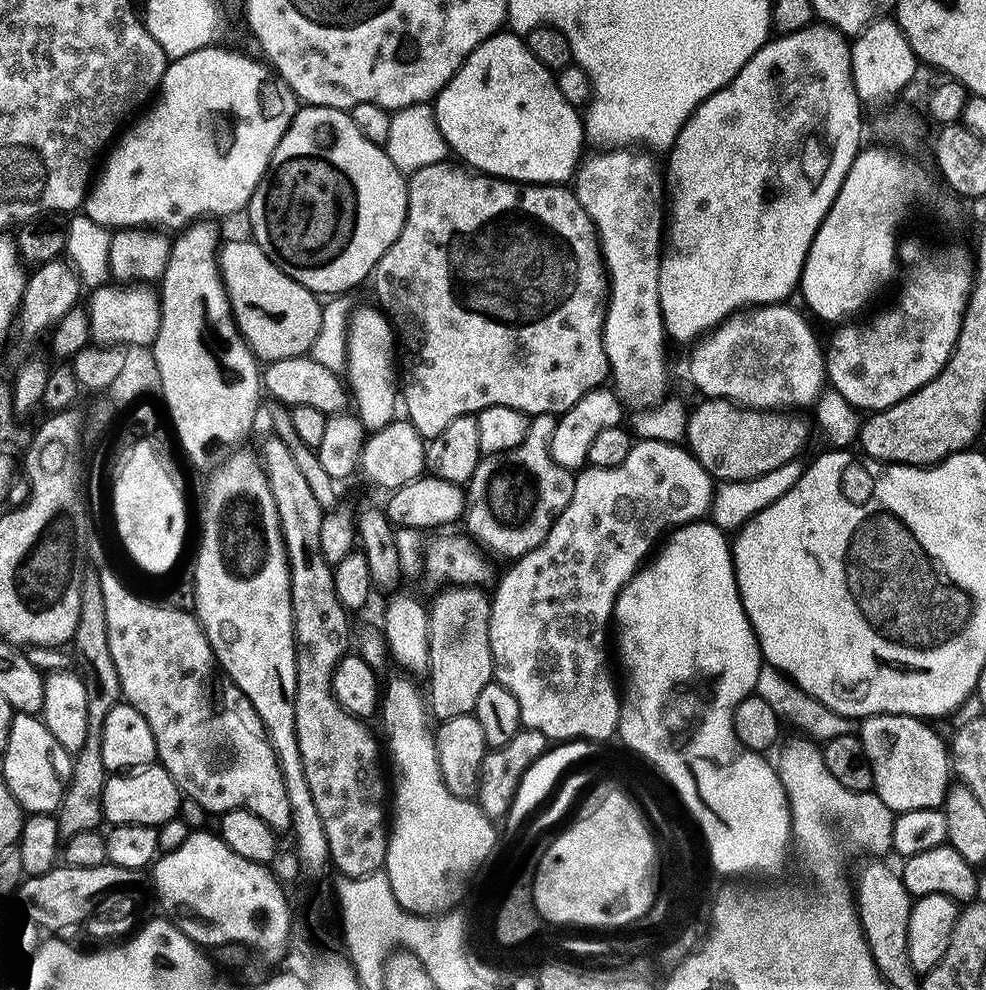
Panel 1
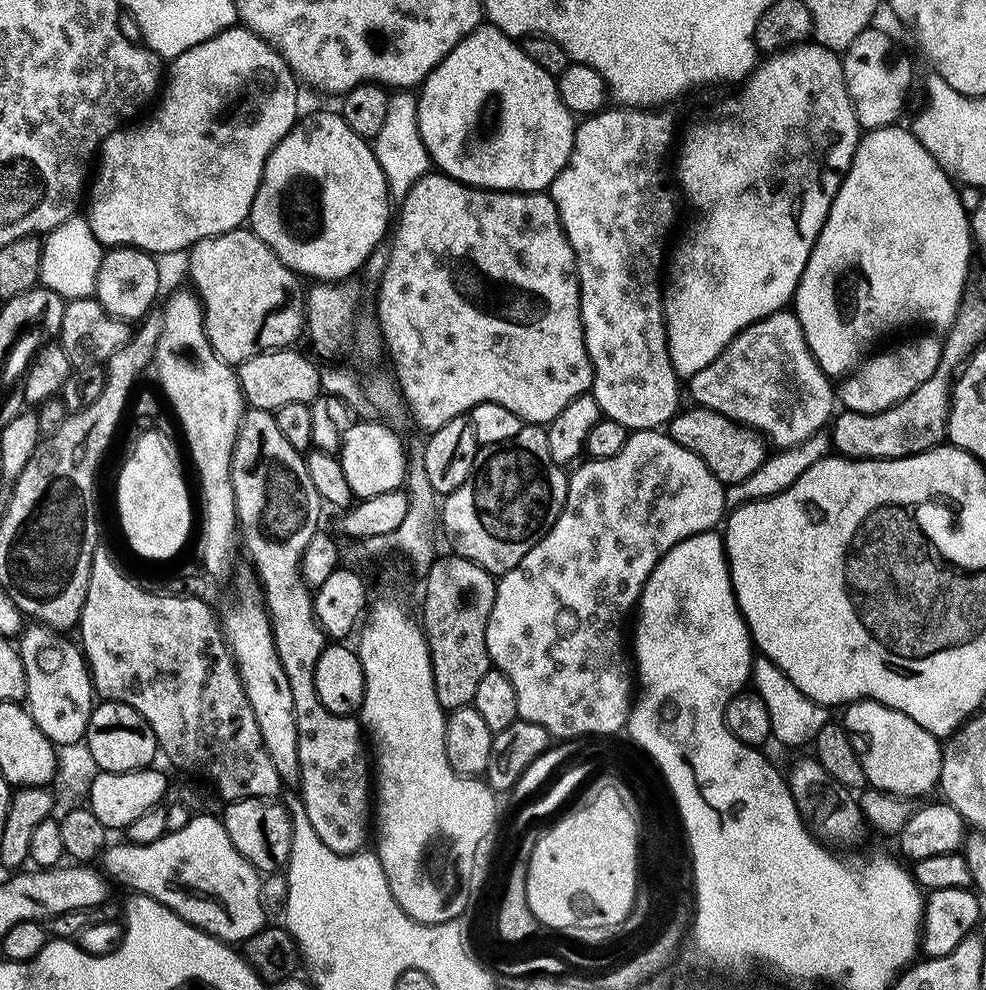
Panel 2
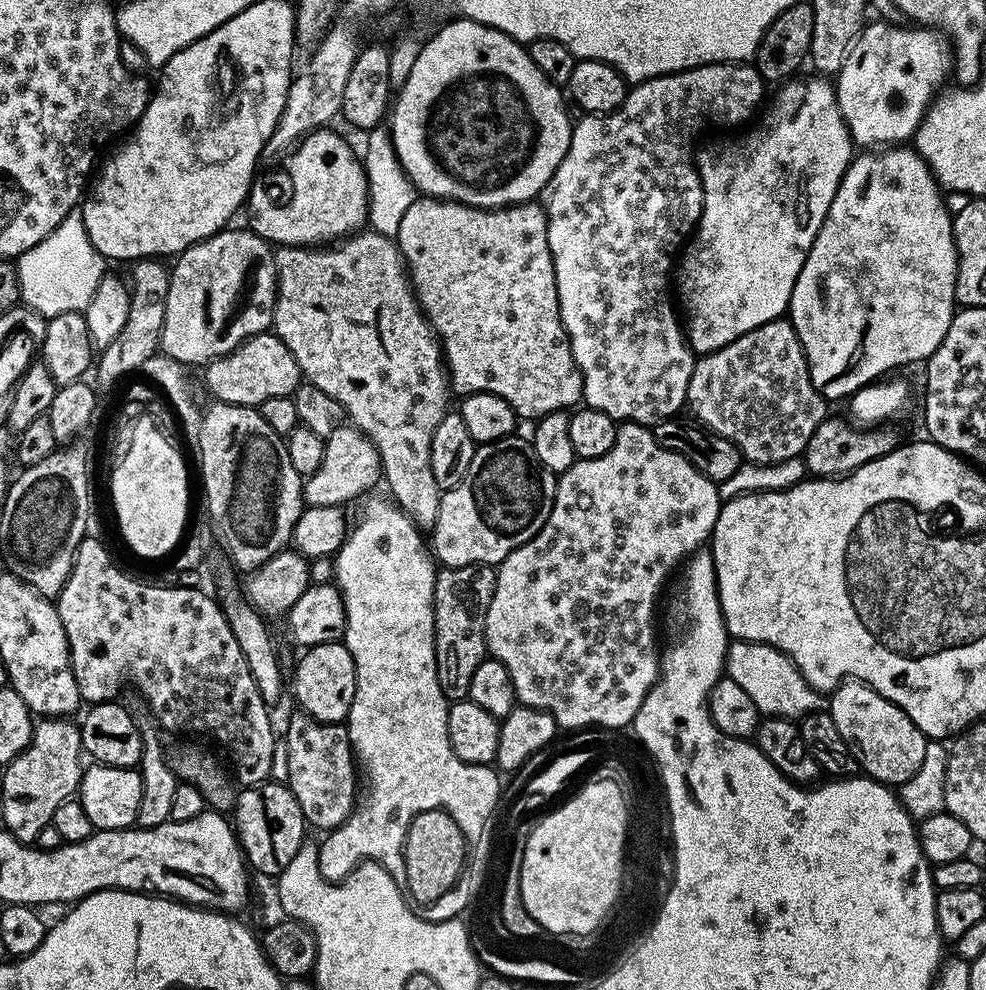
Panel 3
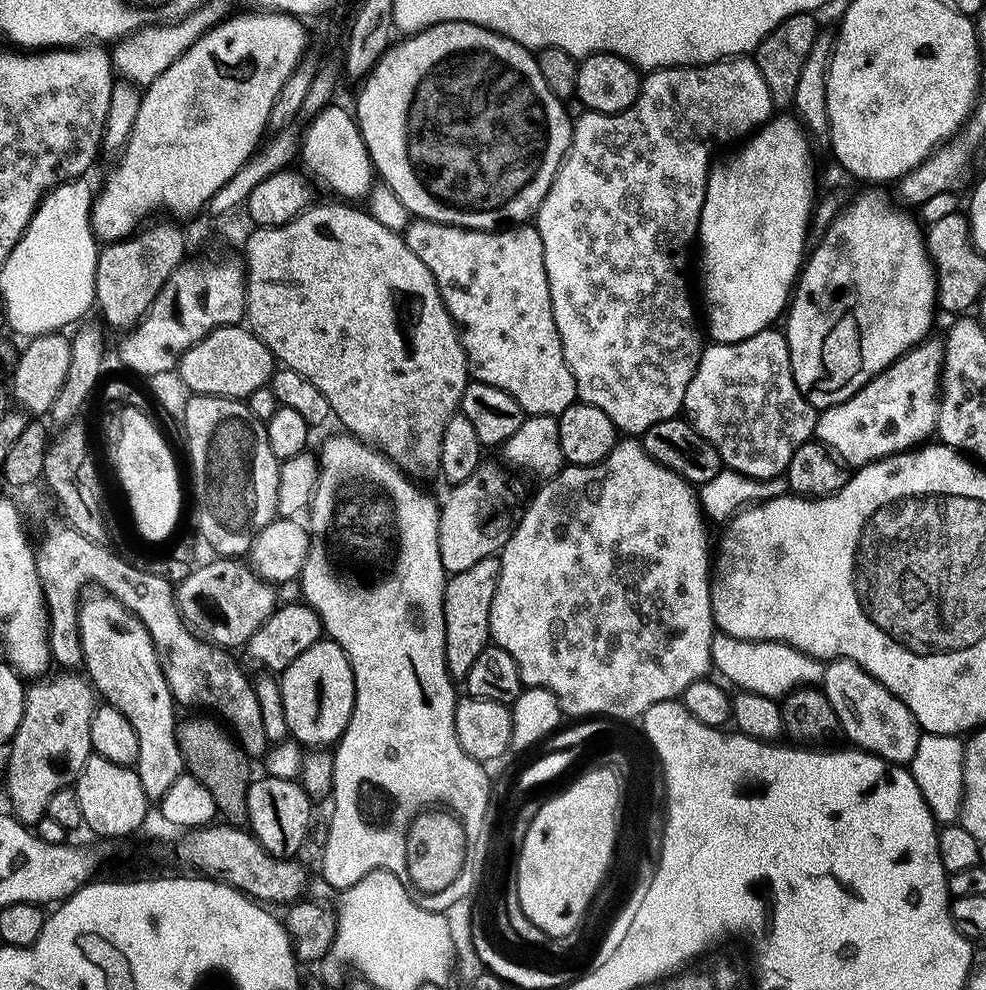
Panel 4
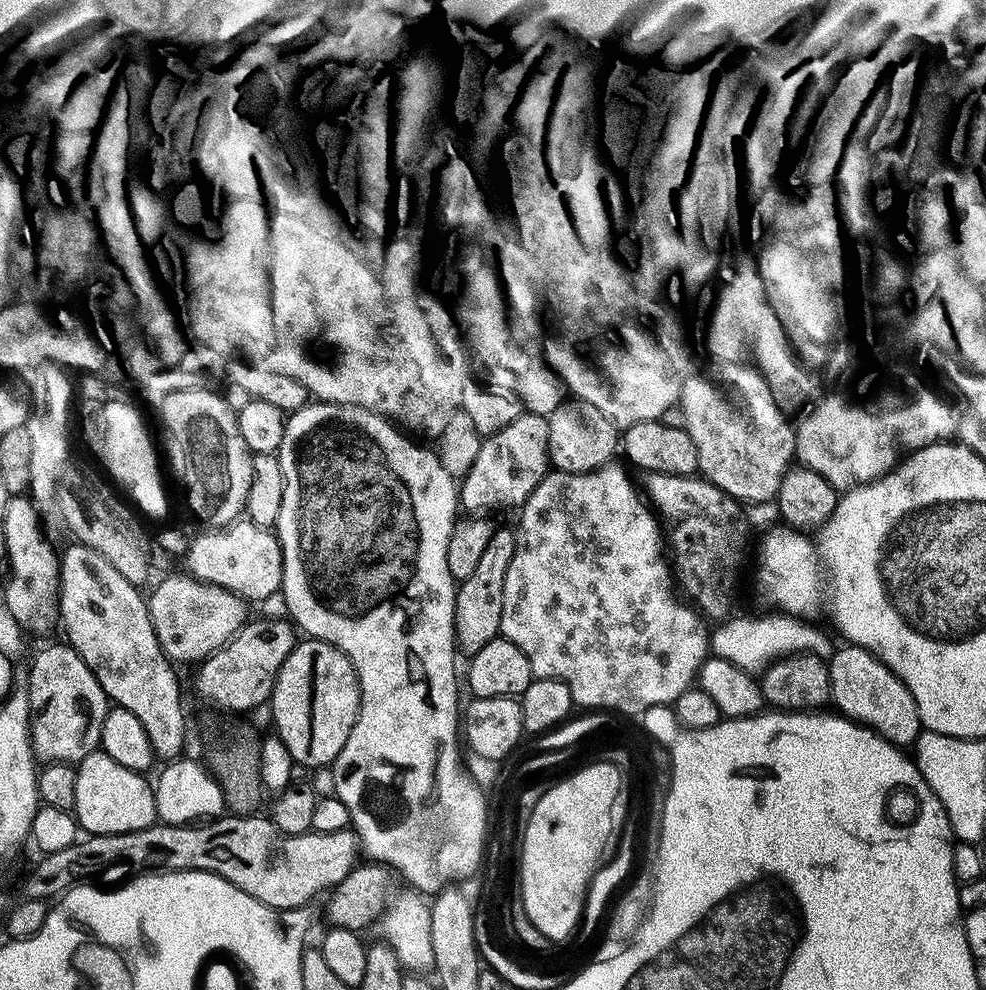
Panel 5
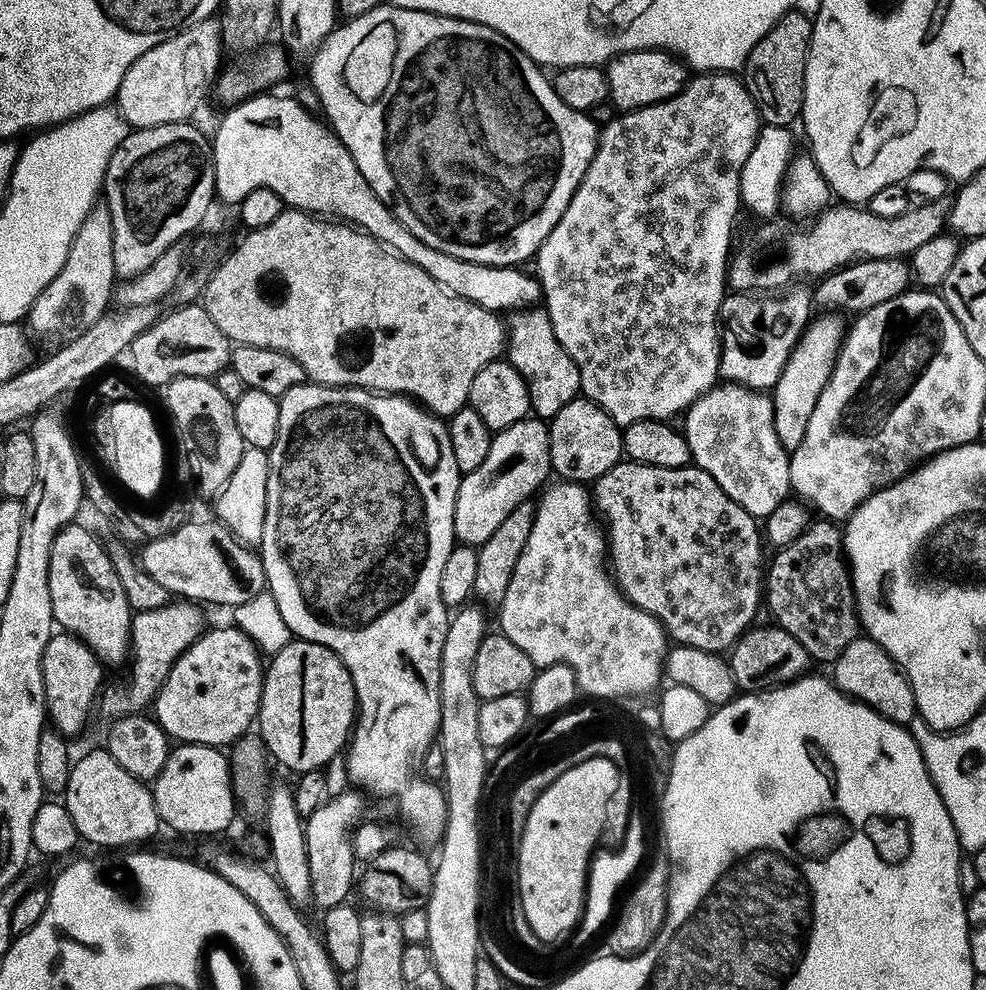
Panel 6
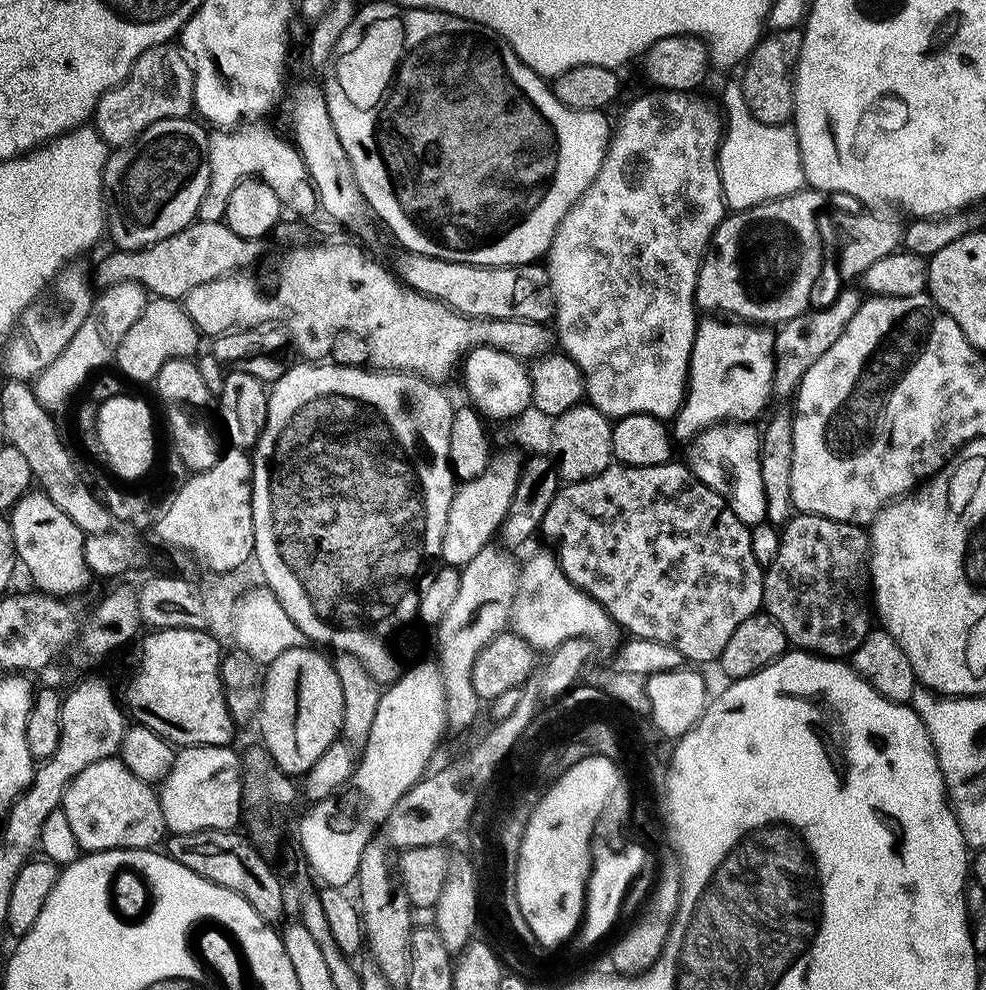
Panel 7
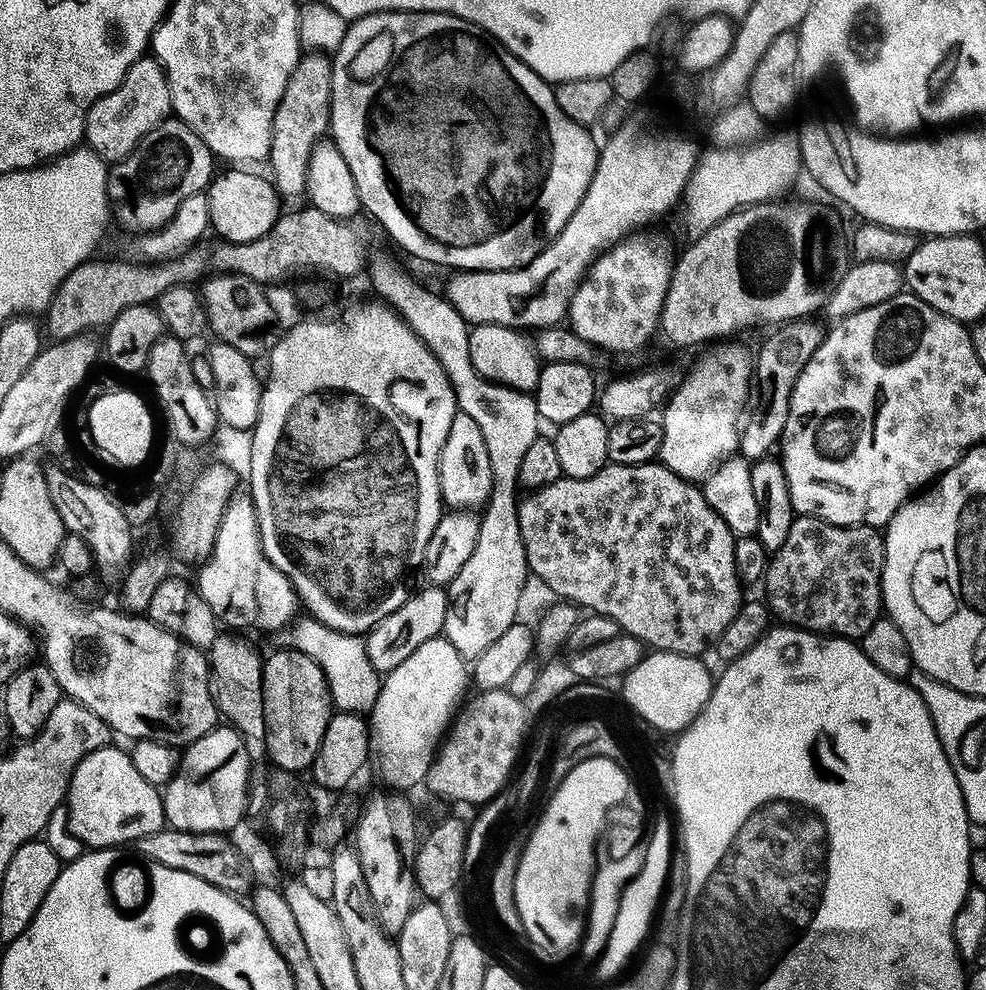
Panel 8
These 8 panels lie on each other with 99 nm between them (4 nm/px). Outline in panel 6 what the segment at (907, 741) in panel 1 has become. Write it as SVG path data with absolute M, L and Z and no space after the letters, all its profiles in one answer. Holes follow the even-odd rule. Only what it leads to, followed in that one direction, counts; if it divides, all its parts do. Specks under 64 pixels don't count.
M861 634L854 642L850 642L850 646L846 646L842 654L838 654L831 668L830 679L841 692L868 704L886 719L905 726L917 719L914 690L904 677L904 671L890 658L888 651L878 646L878 642L871 640L867 634Z

